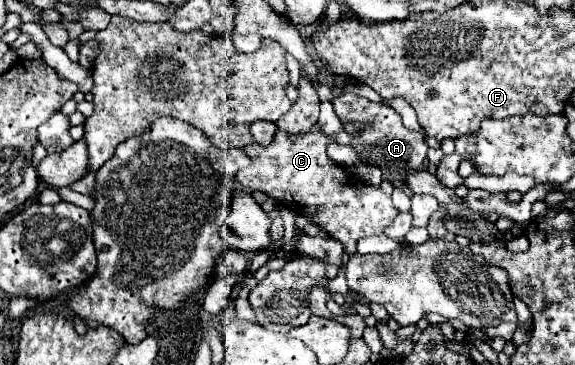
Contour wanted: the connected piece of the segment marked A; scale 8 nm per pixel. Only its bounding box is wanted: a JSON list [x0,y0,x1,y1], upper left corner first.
[333,94,427,174]

